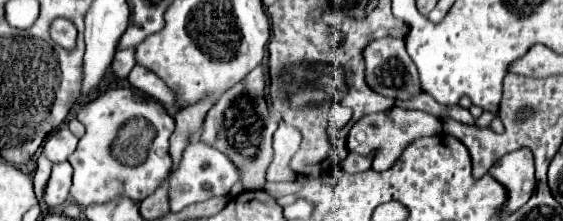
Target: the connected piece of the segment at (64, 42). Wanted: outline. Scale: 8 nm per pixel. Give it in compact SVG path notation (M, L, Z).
M55 20L51 24L51 38L61 44L63 48L75 48L77 30L69 20Z

